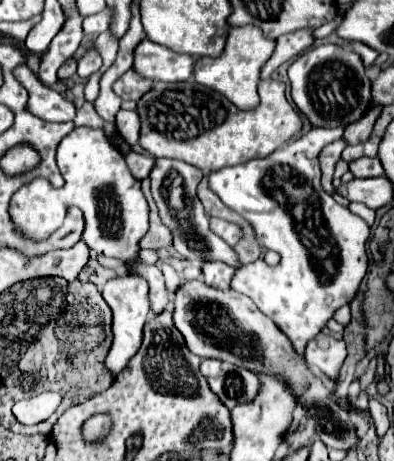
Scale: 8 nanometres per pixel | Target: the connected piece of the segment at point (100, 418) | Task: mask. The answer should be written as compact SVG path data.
M98 414L84 424L84 438L98 440L98 438L104 438L108 430L110 430L110 418L106 418L106 414Z

